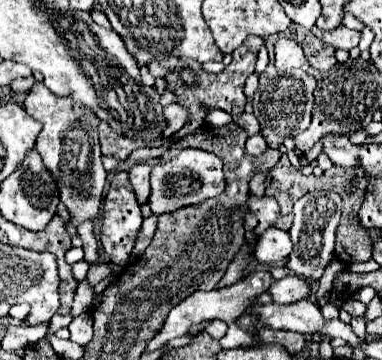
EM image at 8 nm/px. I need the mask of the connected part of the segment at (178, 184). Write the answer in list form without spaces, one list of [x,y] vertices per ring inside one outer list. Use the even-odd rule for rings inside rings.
[[[183,149],[175,159],[167,163],[157,163],[151,171],[151,197],[149,207],[153,215],[173,213],[181,207],[201,203],[209,197],[221,195],[225,189],[225,177],[223,177],[223,163],[217,155],[201,149]]]

